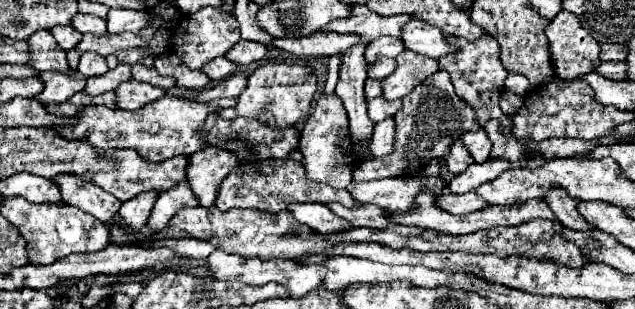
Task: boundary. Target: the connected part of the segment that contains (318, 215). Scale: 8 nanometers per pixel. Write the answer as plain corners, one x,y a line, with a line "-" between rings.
304,203
304,205
290,205
288,207
292,211
292,215
308,225
310,229
316,229
318,233
326,233
326,235
332,235
332,233
346,233
352,229
352,225
348,225
348,221
336,217
328,205
322,205
322,203

